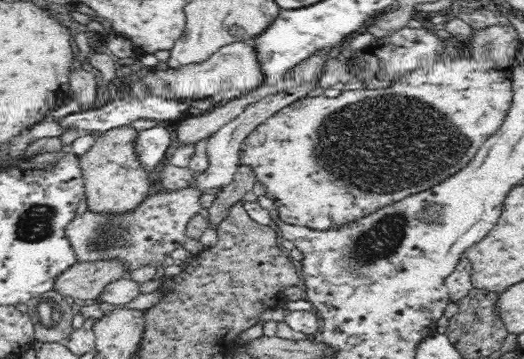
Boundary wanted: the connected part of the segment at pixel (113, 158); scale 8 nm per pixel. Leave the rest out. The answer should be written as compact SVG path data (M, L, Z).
M123 125L97 138L93 148L80 156L89 213L106 218L129 217L149 197L149 182L134 160L135 138L137 133Z

